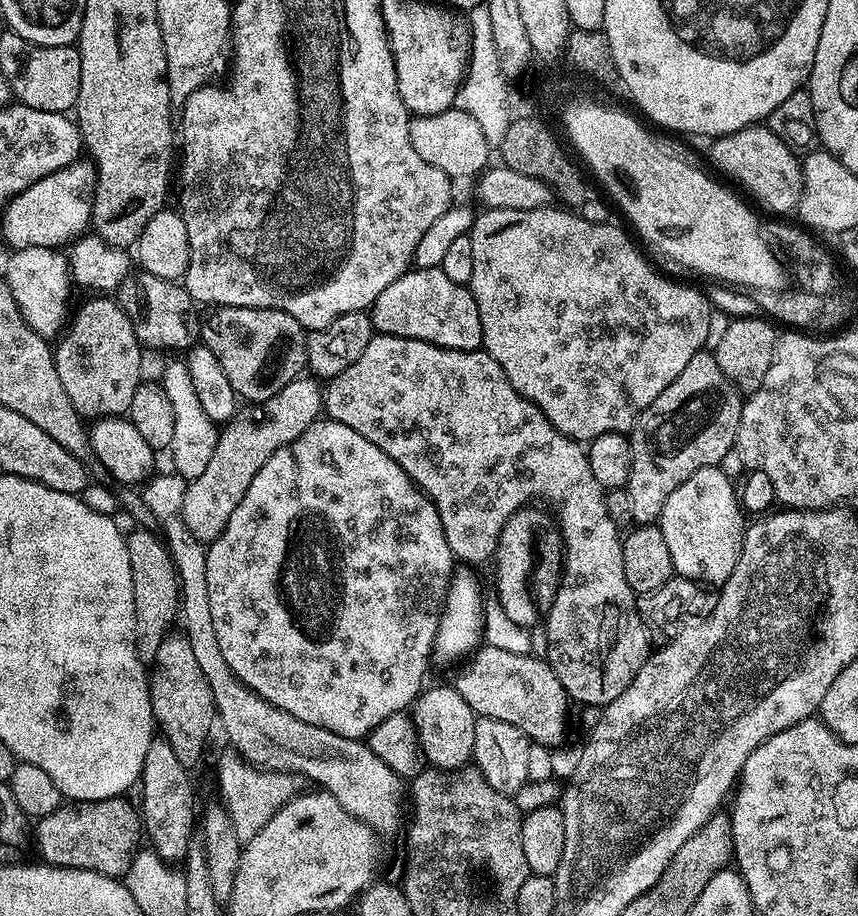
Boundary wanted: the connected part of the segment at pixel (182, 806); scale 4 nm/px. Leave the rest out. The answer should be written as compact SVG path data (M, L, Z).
M162 734L153 735L150 750L146 750L146 762L142 762L139 786L142 790L143 805L139 815L142 817L142 832L150 843L151 851L157 852L166 862L180 862L188 855L190 838L198 824L196 819L196 792L192 789L193 773L182 762L178 762L178 754L174 754L174 746Z

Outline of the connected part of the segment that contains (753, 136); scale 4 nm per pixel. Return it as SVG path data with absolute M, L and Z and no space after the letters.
M753 126L731 132L729 136L717 136L711 141L712 164L737 180L756 200L761 200L772 212L795 213L804 193L804 169L797 153L789 150L786 142L778 138L766 126Z

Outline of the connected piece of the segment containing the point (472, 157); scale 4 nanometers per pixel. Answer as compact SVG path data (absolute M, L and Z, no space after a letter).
M453 106L433 116L409 119L408 129L410 146L414 146L418 158L422 158L422 162L430 166L438 166L438 170L451 176L453 181L460 182L467 176L479 177L489 167L490 146L486 142L486 134L482 134L482 126L478 126L478 122L474 122L474 118L470 118L470 114L466 114L461 108Z

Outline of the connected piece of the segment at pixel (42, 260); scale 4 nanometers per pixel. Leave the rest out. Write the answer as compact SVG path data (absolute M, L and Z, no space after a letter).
M46 246L17 248L11 255L4 264L2 278L10 286L10 294L14 294L18 310L22 310L26 322L39 336L55 337L69 315L68 295L71 294L72 288L74 289L74 281L68 270L67 255L63 251Z

